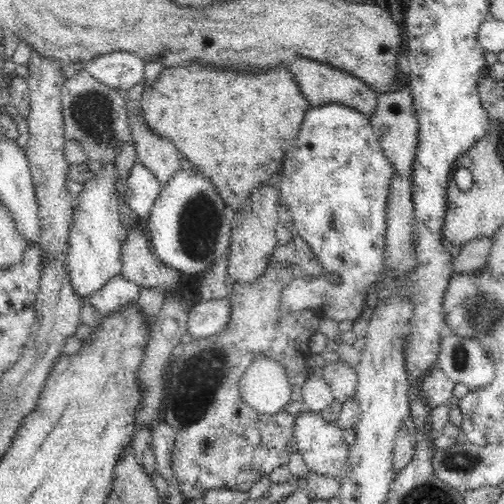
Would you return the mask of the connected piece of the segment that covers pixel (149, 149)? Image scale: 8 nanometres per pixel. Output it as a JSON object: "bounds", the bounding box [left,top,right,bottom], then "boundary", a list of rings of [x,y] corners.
{"bounds":[128,111,181,186],"boundary":[[[128,111],[128,117],[137,162],[146,165],[161,186],[164,186],[178,170],[181,170],[180,152],[174,148],[174,144],[170,144],[168,140],[164,140],[149,129],[142,112],[136,115]]]}

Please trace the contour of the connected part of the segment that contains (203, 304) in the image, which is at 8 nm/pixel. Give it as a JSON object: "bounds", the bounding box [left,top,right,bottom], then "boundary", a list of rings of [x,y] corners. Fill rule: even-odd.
{"bounds":[187,296,232,338],"boundary":[[[229,296],[218,300],[200,300],[190,310],[187,332],[192,338],[206,338],[228,327],[232,315]]]}

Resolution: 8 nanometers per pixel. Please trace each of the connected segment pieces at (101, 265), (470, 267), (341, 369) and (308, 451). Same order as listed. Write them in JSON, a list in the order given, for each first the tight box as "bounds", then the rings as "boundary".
[{"bounds":[66,162,122,302],"boundary":[[[114,162],[93,166],[94,176],[85,182],[82,191],[76,196],[77,209],[74,211],[73,222],[69,230],[69,247],[66,257],[66,270],[71,278],[74,293],[89,302],[100,288],[112,278],[122,274],[122,222],[118,213],[121,202],[116,189],[116,172]]]},{"bounds":[452,236,493,272],"boundary":[[[490,236],[472,238],[461,246],[459,254],[453,258],[452,272],[475,272],[480,270],[487,261],[493,240]]]},{"bounds":[320,362,357,403],"boundary":[[[342,362],[326,363],[320,370],[321,378],[330,385],[335,400],[343,403],[355,396],[357,370]]]},{"bounds":[295,412,351,479],"boundary":[[[304,412],[298,414],[295,422],[295,440],[297,450],[303,456],[307,468],[312,472],[342,479],[350,466],[351,446],[345,444],[343,430],[337,423],[326,421],[320,413]]]}]

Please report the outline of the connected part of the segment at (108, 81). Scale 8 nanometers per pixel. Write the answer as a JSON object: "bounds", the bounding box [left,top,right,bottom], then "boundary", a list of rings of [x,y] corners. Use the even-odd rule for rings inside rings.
{"bounds":[83,52,144,93],"boundary":[[[111,52],[83,63],[83,70],[96,80],[123,93],[143,79],[144,65],[135,53]]]}

